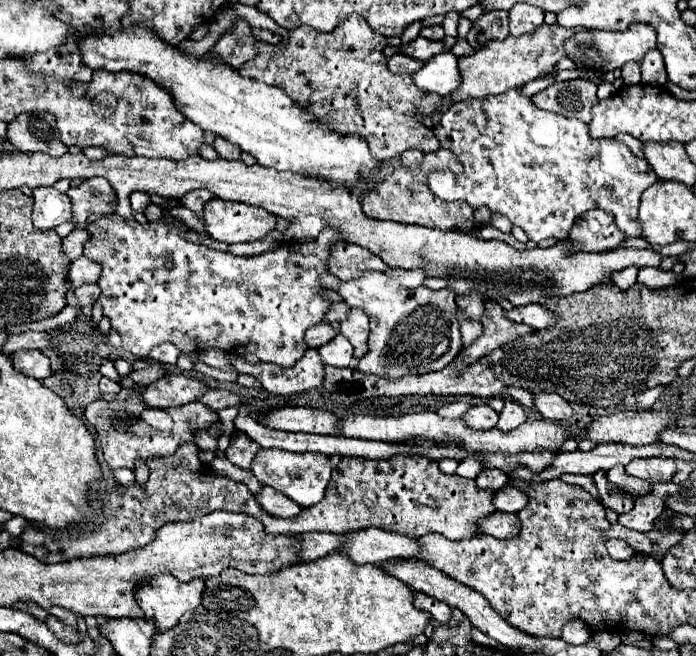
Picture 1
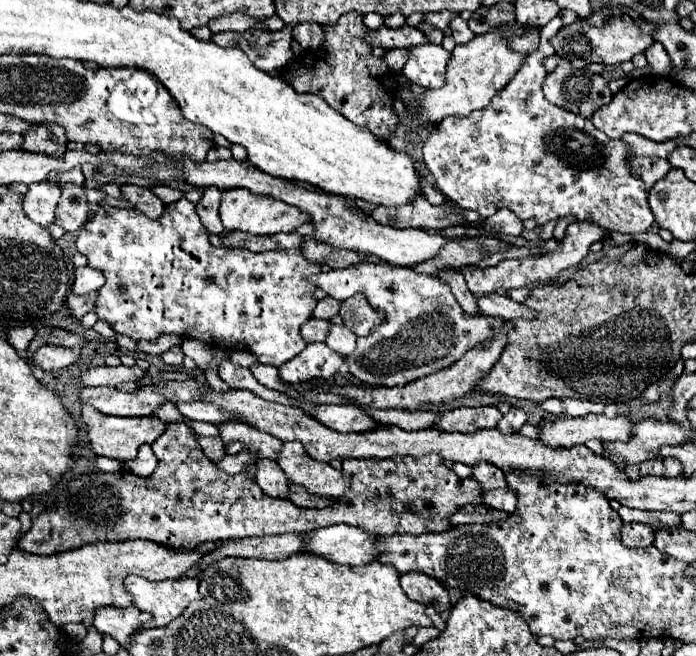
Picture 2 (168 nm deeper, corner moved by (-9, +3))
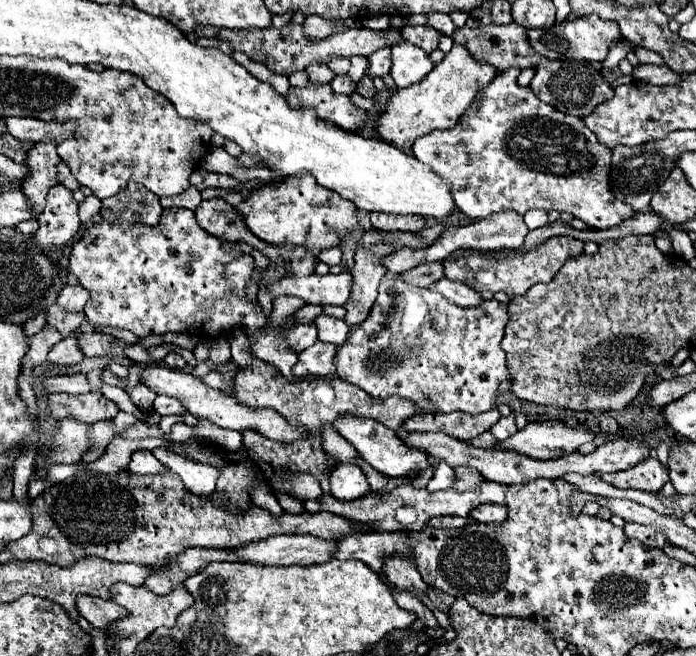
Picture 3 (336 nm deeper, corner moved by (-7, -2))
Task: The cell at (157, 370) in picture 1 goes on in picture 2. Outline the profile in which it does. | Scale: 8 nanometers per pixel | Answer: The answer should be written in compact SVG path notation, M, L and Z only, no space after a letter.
M96 366L86 370L78 380L82 386L118 386L122 382L138 382L144 376L144 370L138 366L126 368L110 368L110 366Z

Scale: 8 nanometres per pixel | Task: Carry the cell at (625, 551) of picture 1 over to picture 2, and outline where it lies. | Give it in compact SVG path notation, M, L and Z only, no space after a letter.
M642 522L636 524L624 524L622 526L622 542L628 548L646 548L652 544L654 528Z

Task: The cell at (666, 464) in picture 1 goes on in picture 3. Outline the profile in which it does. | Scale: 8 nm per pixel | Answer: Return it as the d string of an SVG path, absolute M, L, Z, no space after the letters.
M654 457L626 469L620 473L600 475L606 483L618 489L642 489L642 491L660 491L668 481L668 469Z

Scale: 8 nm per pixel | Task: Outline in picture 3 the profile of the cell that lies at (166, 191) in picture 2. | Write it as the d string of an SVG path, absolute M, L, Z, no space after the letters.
M188 187L184 193L180 195L172 195L172 197L160 197L162 207L186 207L186 209L196 209L200 205L200 191L196 187Z

